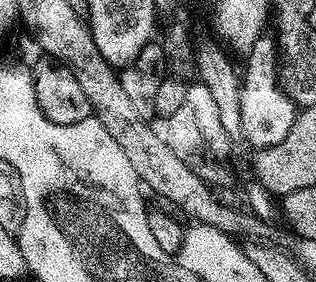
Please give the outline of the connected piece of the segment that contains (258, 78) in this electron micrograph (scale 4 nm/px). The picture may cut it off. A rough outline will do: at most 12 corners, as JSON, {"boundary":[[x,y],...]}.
{"boundary":[[262,35],[240,74],[240,136],[257,149],[287,138],[298,110],[277,83]]}

